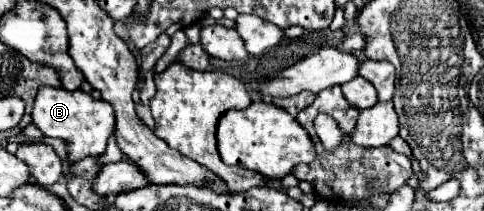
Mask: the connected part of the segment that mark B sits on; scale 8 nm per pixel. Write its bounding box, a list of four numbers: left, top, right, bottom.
[31,86,115,162]

